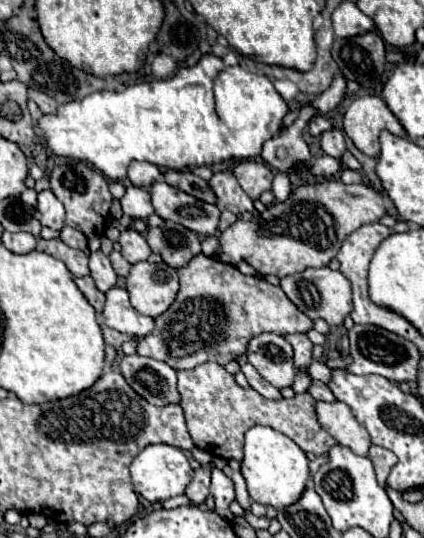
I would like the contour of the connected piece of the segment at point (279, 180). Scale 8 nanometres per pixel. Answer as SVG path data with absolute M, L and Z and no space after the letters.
M277 172L275 180L273 180L273 194L275 194L277 202L283 202L283 200L287 200L287 196L290 196L291 185L289 182L290 181L289 178L287 178L287 174Z

